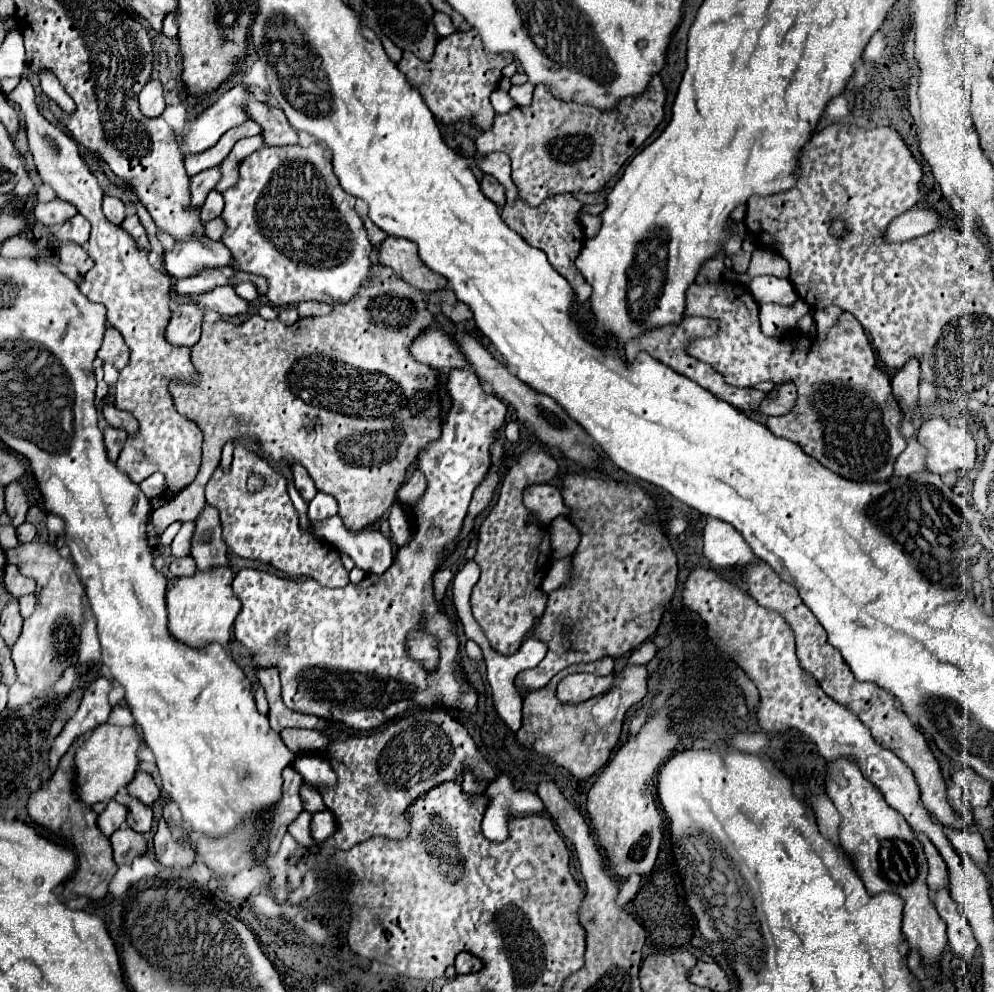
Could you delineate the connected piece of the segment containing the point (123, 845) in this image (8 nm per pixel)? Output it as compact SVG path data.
M128 826L118 828L110 836L110 844L114 850L114 862L116 864L132 864L132 860L146 852L146 840L142 834L132 832Z

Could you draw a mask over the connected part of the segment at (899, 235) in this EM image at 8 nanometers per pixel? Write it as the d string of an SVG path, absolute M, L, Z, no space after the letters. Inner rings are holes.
M908 210L892 220L884 232L886 242L906 242L910 238L924 236L938 226L940 216L934 210Z

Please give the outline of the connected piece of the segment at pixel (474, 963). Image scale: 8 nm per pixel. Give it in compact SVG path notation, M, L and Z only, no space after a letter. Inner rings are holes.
M462 952L456 956L456 972L458 974L470 974L470 972L478 972L482 968L482 960L476 958L470 952Z

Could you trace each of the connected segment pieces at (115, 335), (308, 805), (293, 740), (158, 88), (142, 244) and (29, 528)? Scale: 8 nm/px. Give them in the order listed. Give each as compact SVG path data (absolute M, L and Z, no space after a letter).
M114 328L104 330L104 342L102 342L102 348L98 350L98 358L102 362L112 362L118 370L122 370L128 364L130 350L124 344L118 330L114 330Z
M308 782L302 784L302 788L300 788L300 798L302 798L302 802L304 802L304 810L308 810L310 814L326 810L326 806L324 806L324 802L322 802L322 796L320 796L318 790L316 790L312 784L308 784Z
M284 728L280 732L284 744L292 752L302 752L302 750L322 750L330 742L330 738L322 736L316 730L300 730L300 728Z
M152 78L144 88L142 92L138 94L138 102L140 102L140 112L144 116L150 116L150 118L158 118L162 116L164 108L166 108L166 102L164 102L164 96L162 96L162 84L158 78Z
M136 214L126 216L124 222L120 224L120 228L124 228L124 230L136 240L138 248L146 248L146 250L150 250L150 242L148 242L148 236L146 236L146 230L144 230L144 226L140 224L140 220L138 220Z
M24 522L22 526L16 528L16 536L18 536L18 540L20 540L22 544L24 544L24 542L32 542L34 536L36 536L36 526Z

